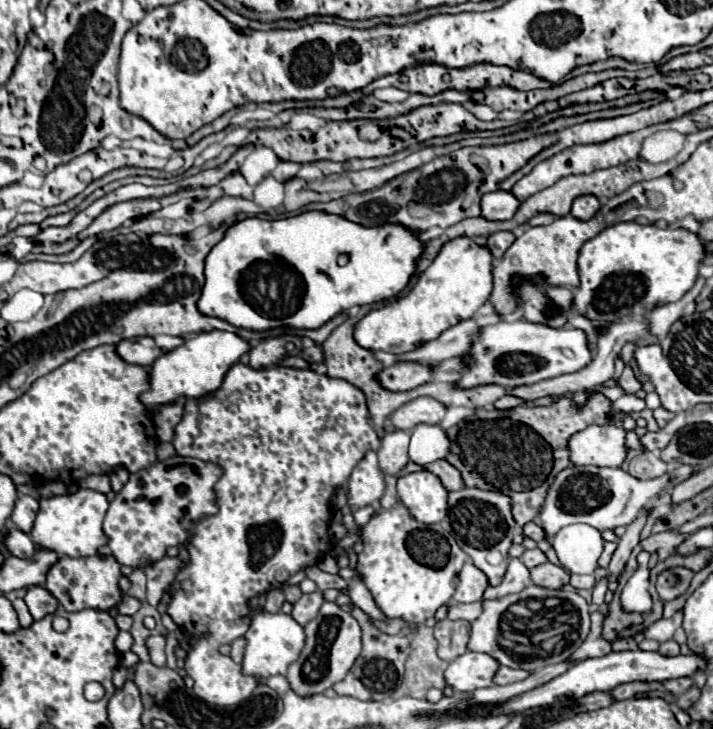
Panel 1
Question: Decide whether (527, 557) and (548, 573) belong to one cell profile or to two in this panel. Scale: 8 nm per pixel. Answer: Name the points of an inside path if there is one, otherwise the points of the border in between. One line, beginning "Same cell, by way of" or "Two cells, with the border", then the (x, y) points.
Two cells, with the border (530, 570), (533, 569), (533, 567), (537, 567), (537, 565), (541, 565), (541, 563), (546, 563), (548, 561)

